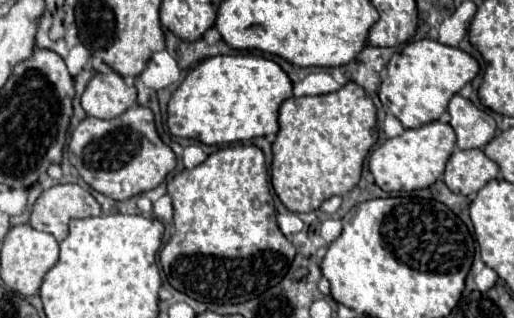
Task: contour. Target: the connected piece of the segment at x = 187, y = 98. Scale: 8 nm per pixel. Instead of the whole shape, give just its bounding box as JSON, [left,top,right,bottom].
[167,55,293,145]

